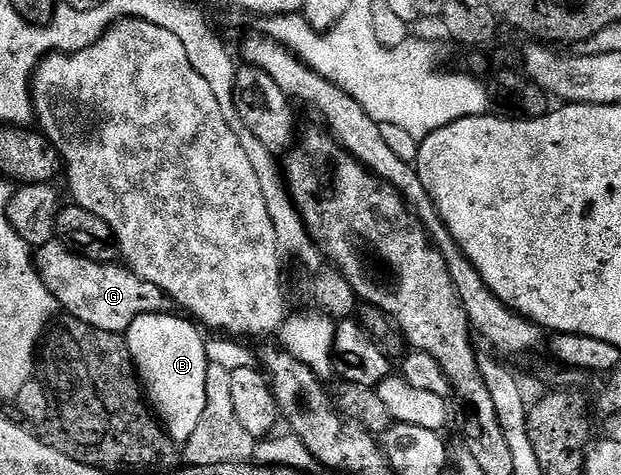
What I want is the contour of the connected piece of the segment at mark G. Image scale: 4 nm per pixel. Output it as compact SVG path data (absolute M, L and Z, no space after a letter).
M58 239L38 246L33 256L41 275L41 283L49 287L56 306L62 312L64 309L67 317L89 323L89 327L101 327L101 331L126 334L133 319L141 315L166 313L172 308L171 298L161 291L161 287L157 287L157 283L141 279L134 271L119 263L106 265L85 259Z

